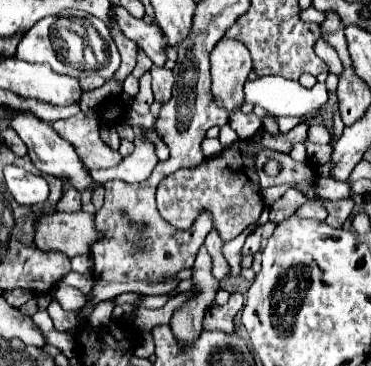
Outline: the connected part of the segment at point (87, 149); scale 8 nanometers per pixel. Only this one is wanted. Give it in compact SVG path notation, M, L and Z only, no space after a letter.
M79 111L77 115L69 119L61 119L53 123L53 129L63 137L69 139L79 157L85 161L87 169L109 169L121 163L121 153L113 151L107 143L101 141L99 137L99 127L101 121L93 113L83 113Z

